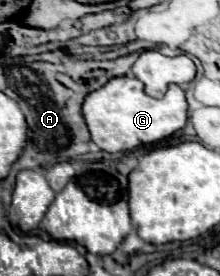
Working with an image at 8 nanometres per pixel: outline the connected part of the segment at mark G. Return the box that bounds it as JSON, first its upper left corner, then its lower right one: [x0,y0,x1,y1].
[83,76,187,152]

